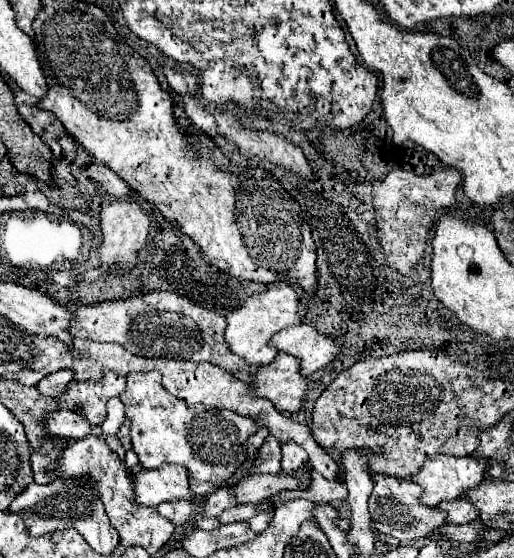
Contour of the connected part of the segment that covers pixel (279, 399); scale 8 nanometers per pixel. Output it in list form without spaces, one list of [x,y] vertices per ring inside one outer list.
[[[279,352],[271,364],[259,368],[255,378],[255,386],[251,386],[253,394],[259,398],[267,398],[275,404],[277,410],[297,412],[305,402],[307,380],[299,372],[301,360],[295,356]]]

